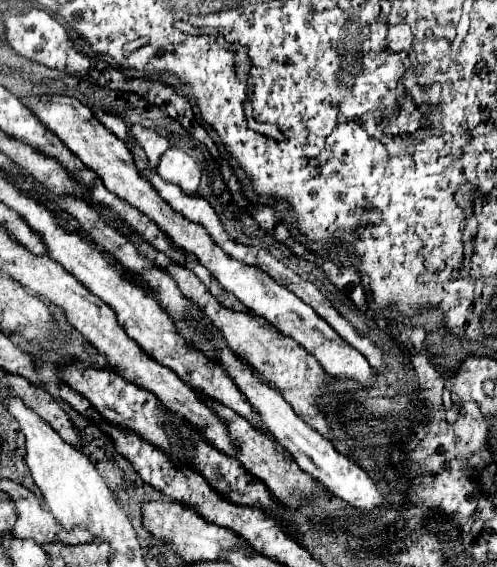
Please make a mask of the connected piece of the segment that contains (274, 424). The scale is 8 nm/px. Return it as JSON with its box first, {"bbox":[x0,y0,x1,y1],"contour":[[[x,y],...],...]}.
{"bbox":[217,338,385,512],"contour":[[[217,338],[217,348],[221,352],[219,362],[227,370],[227,374],[235,380],[237,388],[247,396],[253,410],[257,410],[257,414],[261,416],[261,420],[267,426],[267,430],[271,432],[271,436],[295,458],[295,462],[299,464],[299,468],[303,472],[311,474],[333,496],[341,498],[343,502],[347,502],[351,506],[355,506],[357,510],[369,512],[369,510],[375,510],[375,508],[383,508],[383,498],[385,496],[363,468],[359,468],[355,462],[349,462],[343,454],[339,454],[333,448],[333,444],[327,438],[323,438],[315,428],[311,428],[307,422],[303,422],[293,412],[291,404],[287,404],[283,400],[283,396],[277,394],[277,390],[269,390],[269,386],[265,386],[265,382],[257,382],[257,376],[253,374],[253,370],[249,370],[249,366],[245,366],[239,358],[235,358],[235,354],[221,342],[221,338]]]}

